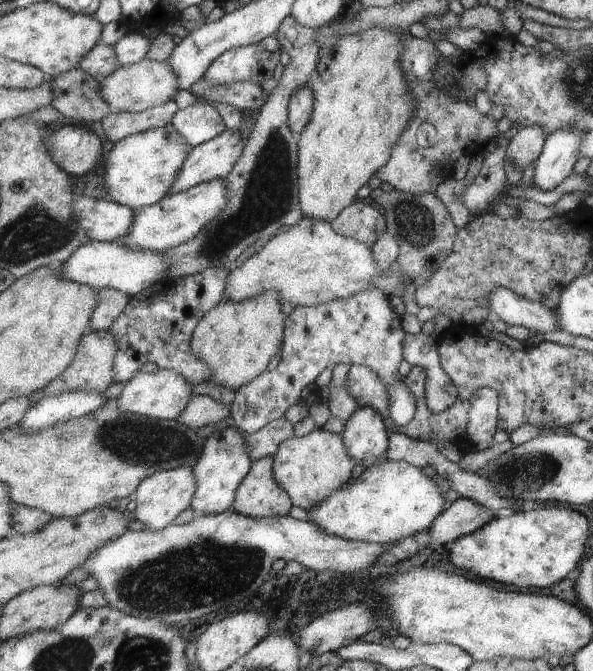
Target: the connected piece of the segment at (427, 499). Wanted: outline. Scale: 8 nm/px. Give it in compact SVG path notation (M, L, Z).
M383 458L365 468L357 478L350 478L320 503L313 504L306 511L306 521L313 522L329 536L385 545L428 529L445 509L443 495L419 467Z

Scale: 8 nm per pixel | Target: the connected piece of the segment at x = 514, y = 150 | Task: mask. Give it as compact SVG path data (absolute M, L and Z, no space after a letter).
M523 126L510 138L505 147L504 160L513 164L517 170L523 171L527 164L531 164L540 155L545 137L539 126Z

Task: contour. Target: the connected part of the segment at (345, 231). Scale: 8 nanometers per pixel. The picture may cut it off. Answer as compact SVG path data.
M353 201L330 224L341 236L352 237L353 240L372 246L381 232L386 230L386 221L369 204Z

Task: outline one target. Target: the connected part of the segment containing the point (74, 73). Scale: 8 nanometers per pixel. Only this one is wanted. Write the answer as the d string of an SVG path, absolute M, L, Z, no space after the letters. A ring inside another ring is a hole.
M73 68L72 71L52 78L52 82L56 85L53 107L63 115L63 120L94 124L113 112L111 105L101 96L100 81L89 72Z

